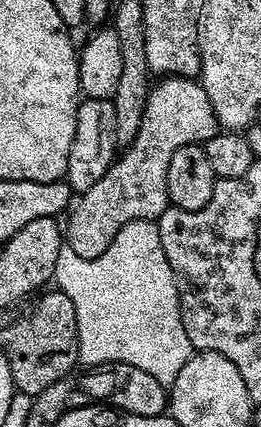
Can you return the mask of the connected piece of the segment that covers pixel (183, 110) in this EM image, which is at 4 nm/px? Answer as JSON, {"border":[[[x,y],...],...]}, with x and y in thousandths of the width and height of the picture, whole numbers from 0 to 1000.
{"border":[[[690,176],[609,183],[575,206],[536,302],[498,342],[441,370],[414,405],[352,443],[280,468],[249,506],[253,522],[245,513],[245,576],[276,583],[291,602],[364,607],[475,527],[540,513],[609,513],[651,482],[644,384],[659,379],[659,358],[705,340],[785,340],[839,307],[797,218],[782,218],[755,183]]]}

